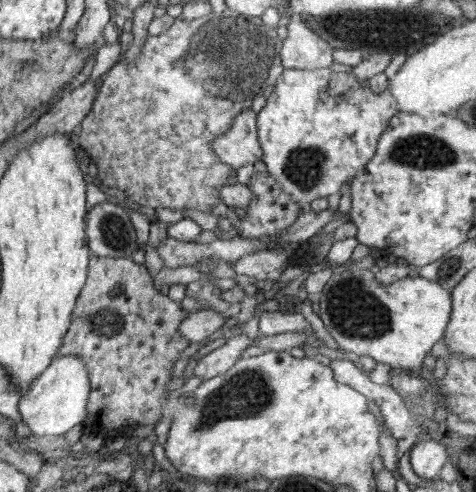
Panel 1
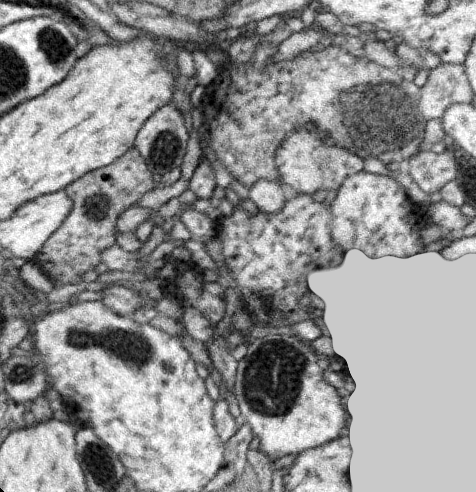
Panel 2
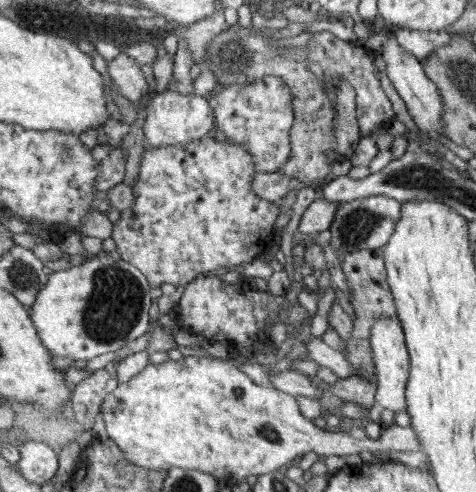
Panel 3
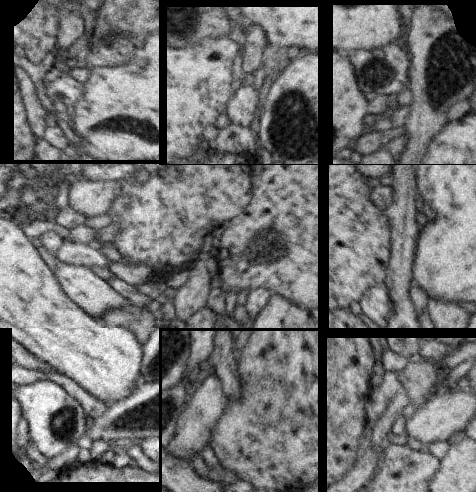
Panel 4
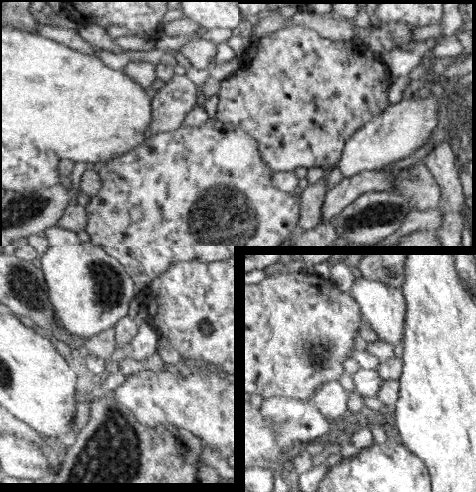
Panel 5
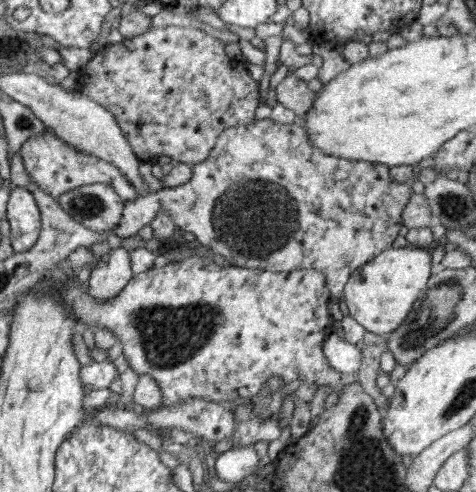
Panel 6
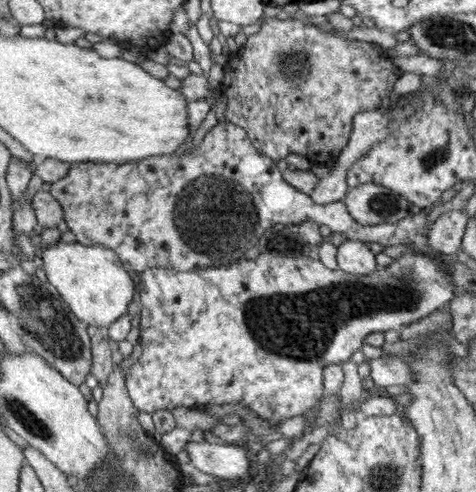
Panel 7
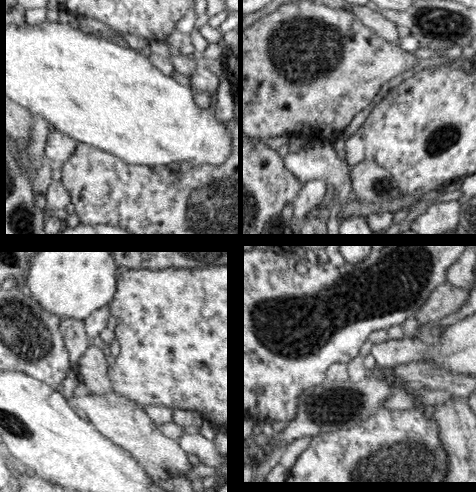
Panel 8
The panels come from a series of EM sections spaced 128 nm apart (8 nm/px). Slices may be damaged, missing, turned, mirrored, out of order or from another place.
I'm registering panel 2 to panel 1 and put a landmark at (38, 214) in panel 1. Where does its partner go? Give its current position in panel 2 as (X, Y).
(125, 78)

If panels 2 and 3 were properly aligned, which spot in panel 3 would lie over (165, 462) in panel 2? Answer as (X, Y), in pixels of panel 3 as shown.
(146, 436)

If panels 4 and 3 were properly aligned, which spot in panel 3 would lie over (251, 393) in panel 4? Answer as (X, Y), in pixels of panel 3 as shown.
(333, 131)

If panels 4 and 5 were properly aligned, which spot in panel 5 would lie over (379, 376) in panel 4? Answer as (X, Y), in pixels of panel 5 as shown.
(225, 75)

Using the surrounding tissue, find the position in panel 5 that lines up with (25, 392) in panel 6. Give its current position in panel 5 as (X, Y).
(456, 400)

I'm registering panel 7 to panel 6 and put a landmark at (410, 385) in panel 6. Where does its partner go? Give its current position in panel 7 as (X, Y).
(69, 392)

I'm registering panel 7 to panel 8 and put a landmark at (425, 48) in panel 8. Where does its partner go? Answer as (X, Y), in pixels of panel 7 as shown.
(409, 58)

